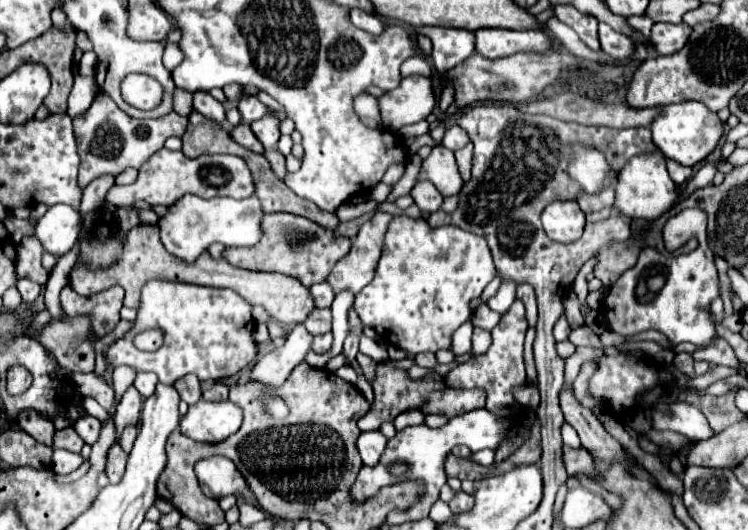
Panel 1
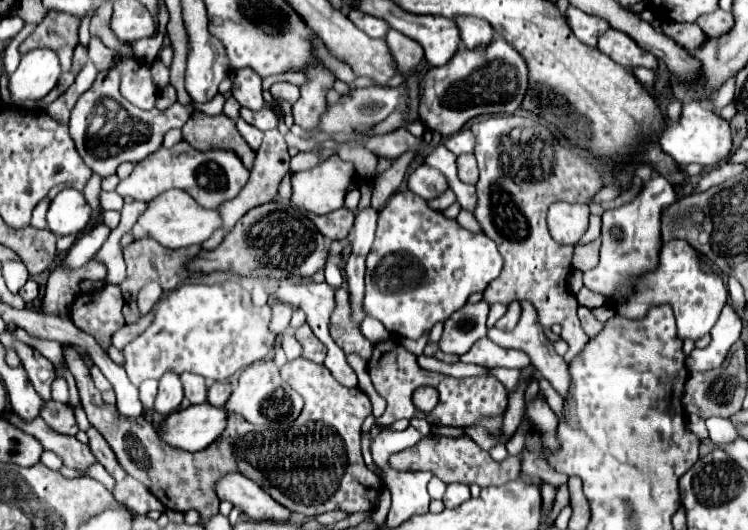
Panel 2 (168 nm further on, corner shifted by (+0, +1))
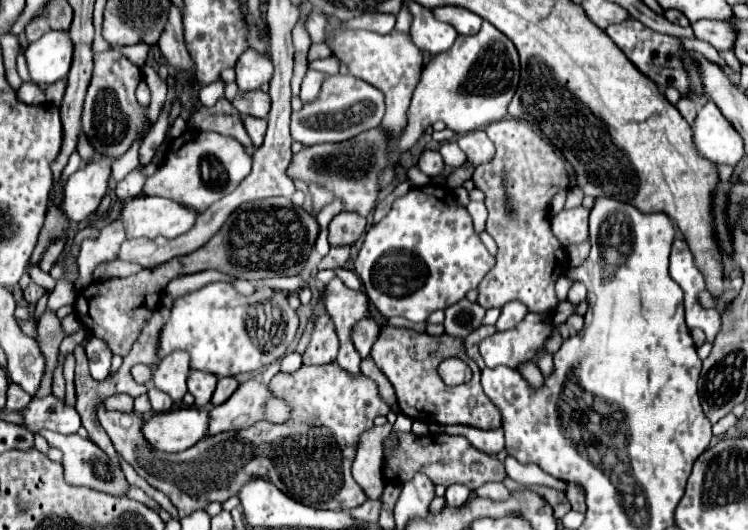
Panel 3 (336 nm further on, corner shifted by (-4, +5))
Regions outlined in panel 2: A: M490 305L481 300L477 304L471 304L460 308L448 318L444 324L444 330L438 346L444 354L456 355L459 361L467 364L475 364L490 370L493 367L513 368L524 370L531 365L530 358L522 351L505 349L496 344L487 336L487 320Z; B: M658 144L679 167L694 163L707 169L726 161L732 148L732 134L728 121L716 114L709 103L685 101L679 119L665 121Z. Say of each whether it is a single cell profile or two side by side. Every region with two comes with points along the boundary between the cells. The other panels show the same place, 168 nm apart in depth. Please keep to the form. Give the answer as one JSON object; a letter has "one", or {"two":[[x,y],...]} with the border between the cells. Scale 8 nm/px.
{"A":{"two":[[486,335],[478,339],[464,353],[458,356]]},"B":"one"}

